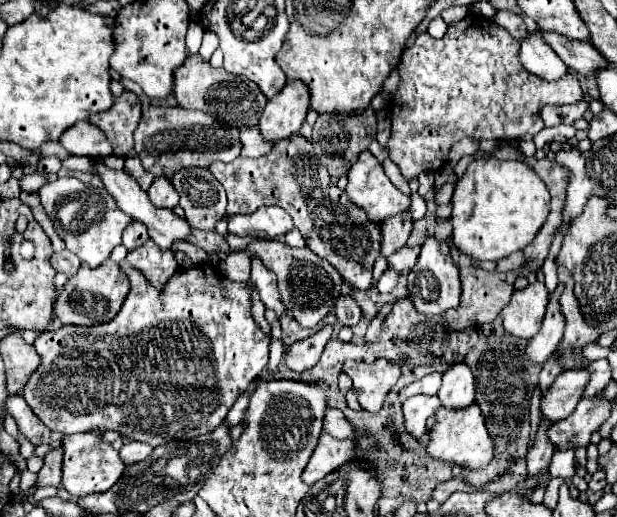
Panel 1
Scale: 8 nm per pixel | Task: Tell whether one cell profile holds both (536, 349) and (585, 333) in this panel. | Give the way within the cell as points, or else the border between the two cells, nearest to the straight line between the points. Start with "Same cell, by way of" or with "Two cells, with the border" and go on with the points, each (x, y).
Two cells, with the border (554, 355), (563, 339), (566, 326), (566, 318), (560, 305), (561, 294), (565, 289), (565, 285), (559, 282)

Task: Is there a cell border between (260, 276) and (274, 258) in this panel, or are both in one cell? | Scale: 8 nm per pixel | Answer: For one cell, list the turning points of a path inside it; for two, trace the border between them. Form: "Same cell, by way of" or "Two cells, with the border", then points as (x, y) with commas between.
Two cells, with the border (257, 256), (260, 256), (262, 263), (265, 263), (265, 266), (273, 270), (274, 275), (276, 275), (280, 299), (281, 302), (285, 305), (286, 313)

